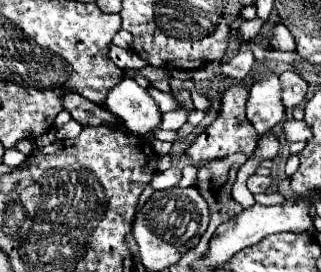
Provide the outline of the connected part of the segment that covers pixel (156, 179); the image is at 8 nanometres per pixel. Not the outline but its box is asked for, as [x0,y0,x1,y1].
[150,169,182,189]

